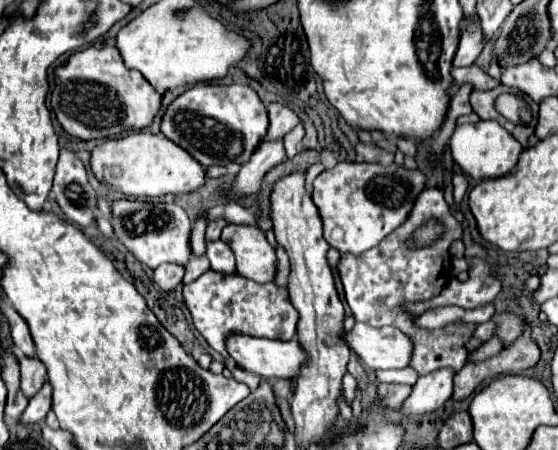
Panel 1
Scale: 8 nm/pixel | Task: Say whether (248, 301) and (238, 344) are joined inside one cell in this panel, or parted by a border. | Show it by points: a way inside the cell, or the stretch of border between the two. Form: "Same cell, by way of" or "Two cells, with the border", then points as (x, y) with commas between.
Two cells, with the border (263, 379), (258, 373), (243, 369), (228, 354), (226, 348), (227, 339), (232, 334), (243, 334), (281, 341), (296, 338)

